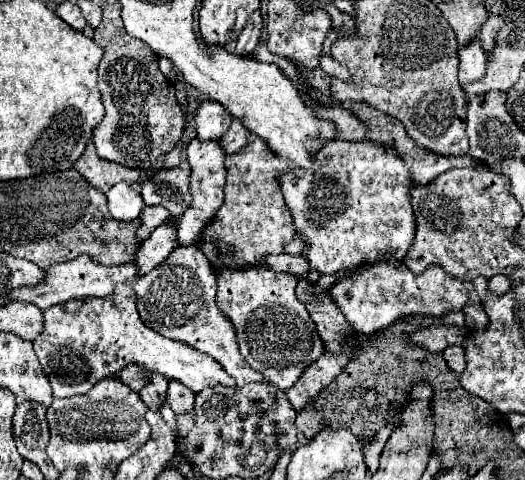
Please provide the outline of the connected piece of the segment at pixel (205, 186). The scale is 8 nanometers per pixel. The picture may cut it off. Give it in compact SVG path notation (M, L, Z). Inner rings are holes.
M194 138L188 144L186 152L188 152L188 162L192 166L192 176L190 176L192 202L178 222L178 244L180 246L196 244L196 238L202 234L206 224L214 218L214 212L222 206L224 184L226 184L226 166L224 166L226 152L218 142L200 142L200 140Z

